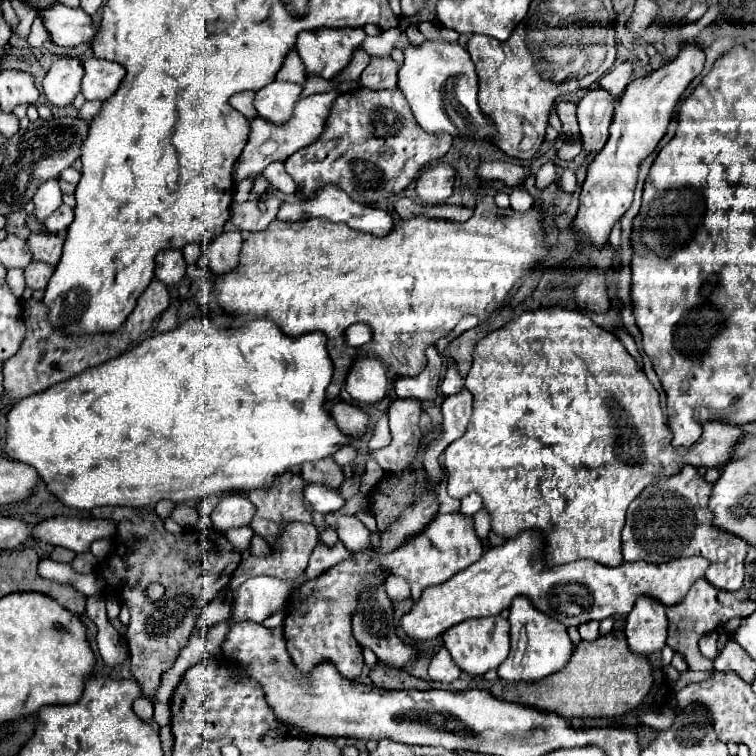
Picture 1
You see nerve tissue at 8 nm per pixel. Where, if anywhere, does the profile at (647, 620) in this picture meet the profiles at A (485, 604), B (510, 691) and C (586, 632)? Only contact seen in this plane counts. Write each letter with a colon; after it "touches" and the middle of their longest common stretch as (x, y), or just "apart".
A: touches (650, 597)
B: touches (629, 647)
C: apart

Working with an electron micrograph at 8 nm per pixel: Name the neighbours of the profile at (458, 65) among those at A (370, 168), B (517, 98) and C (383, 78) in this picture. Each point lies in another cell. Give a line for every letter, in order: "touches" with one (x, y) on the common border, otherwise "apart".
A: touches (416, 119)
B: touches (477, 94)
C: touches (397, 76)

